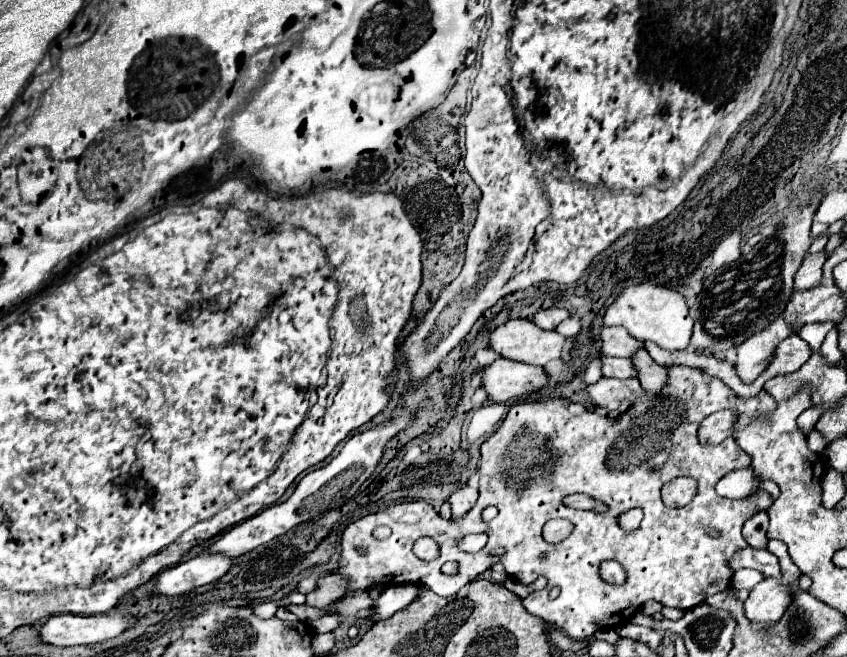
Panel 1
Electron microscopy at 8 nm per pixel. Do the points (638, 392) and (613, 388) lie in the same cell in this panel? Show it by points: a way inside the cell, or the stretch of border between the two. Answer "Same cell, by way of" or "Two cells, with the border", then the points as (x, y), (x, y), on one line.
Same cell, by way of (626, 392)

